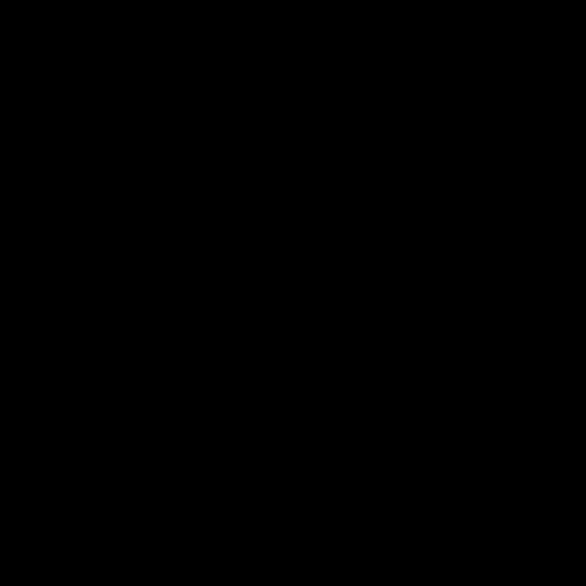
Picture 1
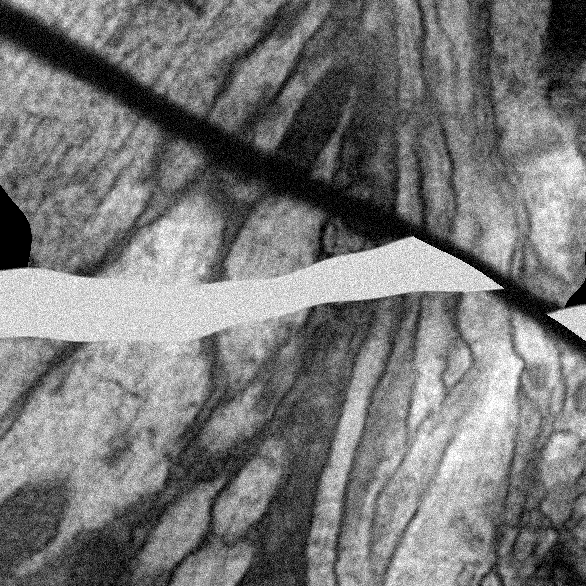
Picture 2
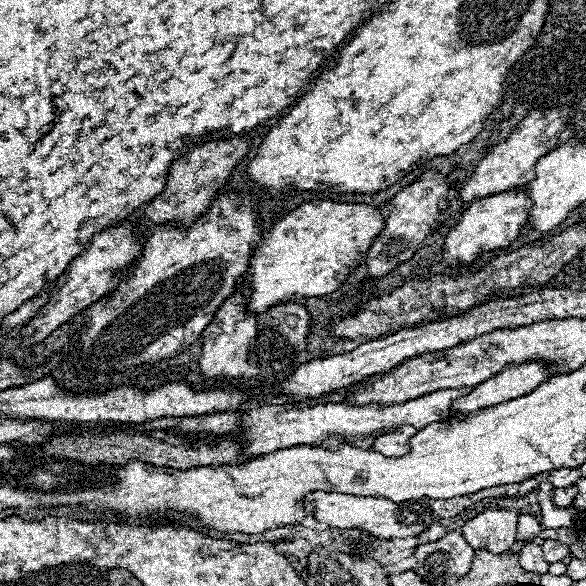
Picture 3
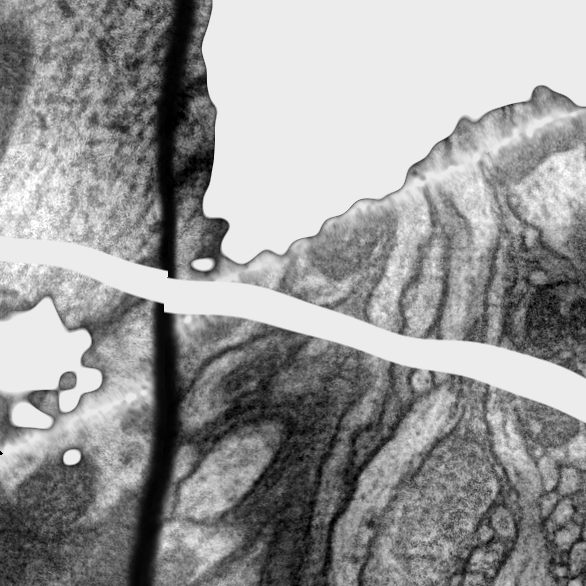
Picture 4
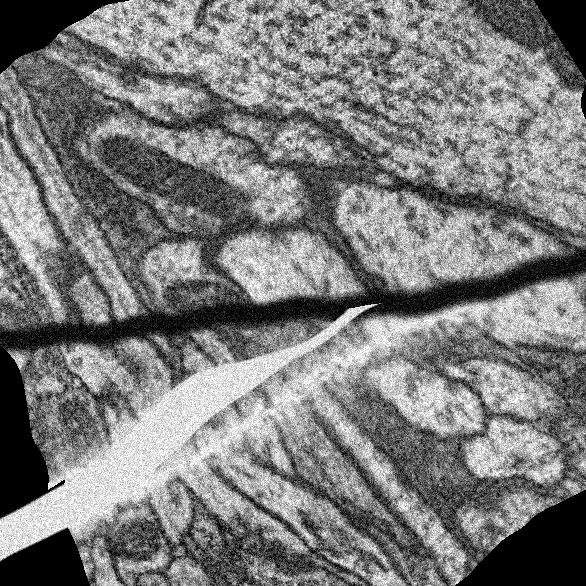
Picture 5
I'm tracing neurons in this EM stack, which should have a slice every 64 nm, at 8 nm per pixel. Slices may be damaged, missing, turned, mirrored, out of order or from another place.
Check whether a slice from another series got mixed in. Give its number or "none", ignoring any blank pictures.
none

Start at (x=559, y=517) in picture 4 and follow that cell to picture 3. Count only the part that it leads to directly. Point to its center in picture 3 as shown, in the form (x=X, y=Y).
(x=531, y=559)

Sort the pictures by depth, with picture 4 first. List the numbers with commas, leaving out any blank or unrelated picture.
4, 5, 2, 3

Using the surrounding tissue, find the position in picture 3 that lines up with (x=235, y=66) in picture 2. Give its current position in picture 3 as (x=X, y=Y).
(x=73, y=258)

